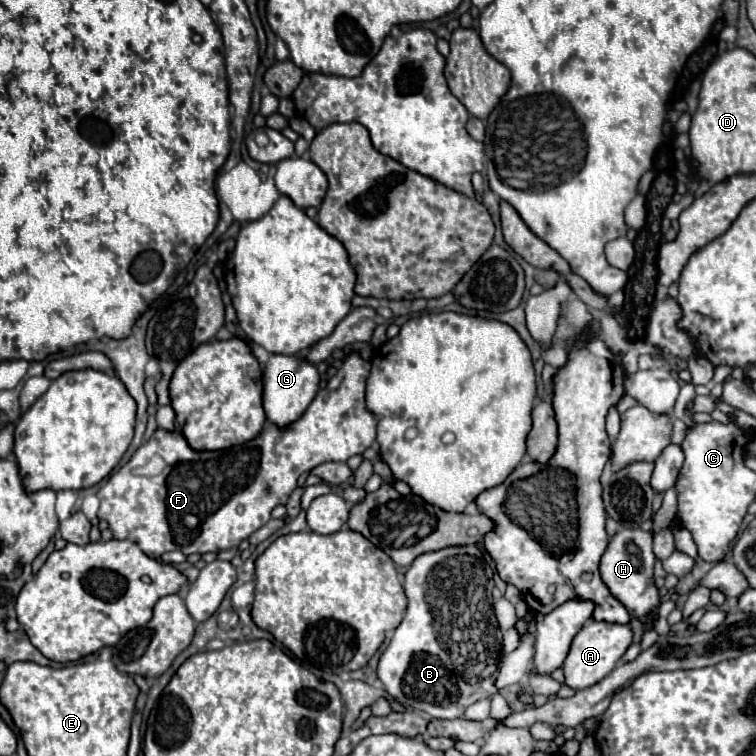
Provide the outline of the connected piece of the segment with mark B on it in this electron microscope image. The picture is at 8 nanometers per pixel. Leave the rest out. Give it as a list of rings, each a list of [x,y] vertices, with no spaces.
[[[476,545],[446,547],[434,553],[424,553],[418,561],[414,561],[414,565],[410,565],[404,579],[408,609],[378,663],[378,679],[396,703],[406,709],[426,711],[430,717],[458,719],[464,715],[468,705],[496,693],[494,681],[502,643],[492,609],[492,589],[492,567],[486,563],[482,549]]]

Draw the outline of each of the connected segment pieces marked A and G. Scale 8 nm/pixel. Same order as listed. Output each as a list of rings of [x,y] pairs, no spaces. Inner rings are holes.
[[[588,619],[582,629],[576,633],[570,645],[570,653],[562,665],[564,671],[564,683],[572,687],[574,691],[588,689],[602,681],[614,665],[620,661],[620,657],[626,653],[626,649],[632,643],[632,631],[628,625],[618,625],[618,623],[606,623],[606,621],[592,621]]]
[[[272,355],[264,367],[264,411],[266,411],[266,419],[270,423],[274,423],[280,431],[286,431],[292,427],[292,423],[296,423],[304,411],[308,409],[308,405],[312,403],[314,395],[318,393],[318,383],[320,383],[320,375],[316,371],[314,365],[306,363],[300,357],[288,357],[288,355]]]

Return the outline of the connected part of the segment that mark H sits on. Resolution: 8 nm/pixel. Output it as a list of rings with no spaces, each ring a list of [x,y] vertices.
[[[642,529],[618,531],[610,539],[608,549],[600,559],[600,575],[602,581],[608,585],[610,593],[630,611],[634,619],[640,619],[644,623],[644,635],[640,641],[642,649],[652,647],[658,639],[658,633],[654,631],[652,625],[654,613],[660,605],[660,593],[658,587],[654,585],[654,563],[656,563],[656,555],[652,551],[652,531],[642,531]]]

